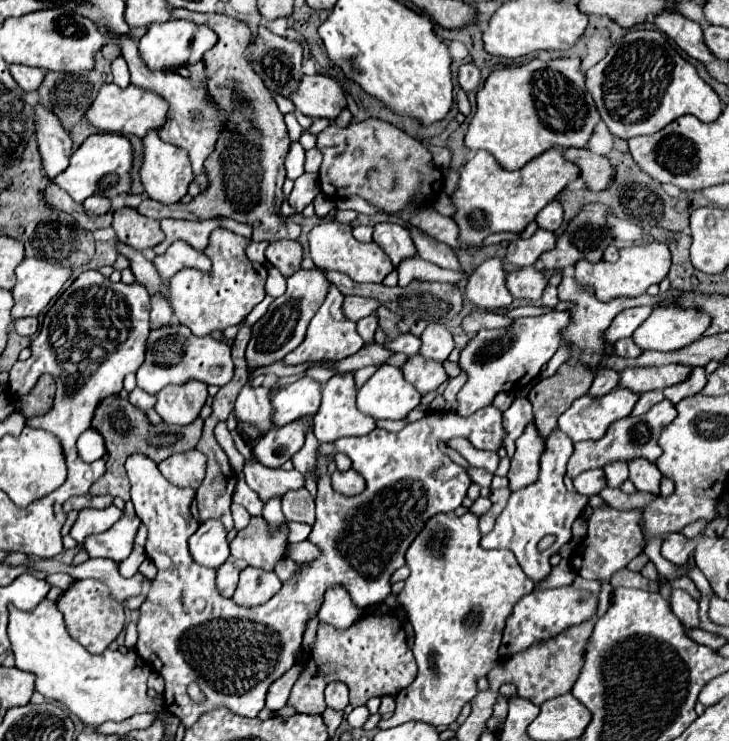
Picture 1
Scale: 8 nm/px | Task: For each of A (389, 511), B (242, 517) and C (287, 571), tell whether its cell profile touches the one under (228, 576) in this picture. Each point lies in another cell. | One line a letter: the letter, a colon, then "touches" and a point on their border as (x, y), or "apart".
A: touches (218, 590)
B: apart
C: apart

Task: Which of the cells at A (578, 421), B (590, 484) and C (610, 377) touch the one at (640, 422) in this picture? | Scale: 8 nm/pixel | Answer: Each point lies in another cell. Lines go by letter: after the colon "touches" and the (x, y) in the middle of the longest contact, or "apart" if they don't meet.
A: touches (604, 433)
B: touches (587, 470)
C: apart

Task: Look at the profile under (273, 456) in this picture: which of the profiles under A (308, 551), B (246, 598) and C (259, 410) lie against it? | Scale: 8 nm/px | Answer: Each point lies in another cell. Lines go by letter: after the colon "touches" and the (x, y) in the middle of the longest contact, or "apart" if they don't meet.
A: apart
B: apart
C: touches (263, 435)

